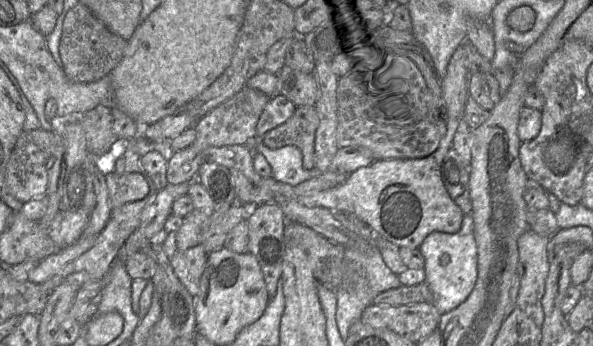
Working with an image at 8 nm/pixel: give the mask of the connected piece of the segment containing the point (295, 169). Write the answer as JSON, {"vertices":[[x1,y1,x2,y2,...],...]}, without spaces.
{"vertices":[[254,139,249,147,254,153,260,153,266,158,272,169,271,177,279,182,295,187,321,174,316,168,307,170,303,167,302,153,296,146,271,149,261,140]]}

